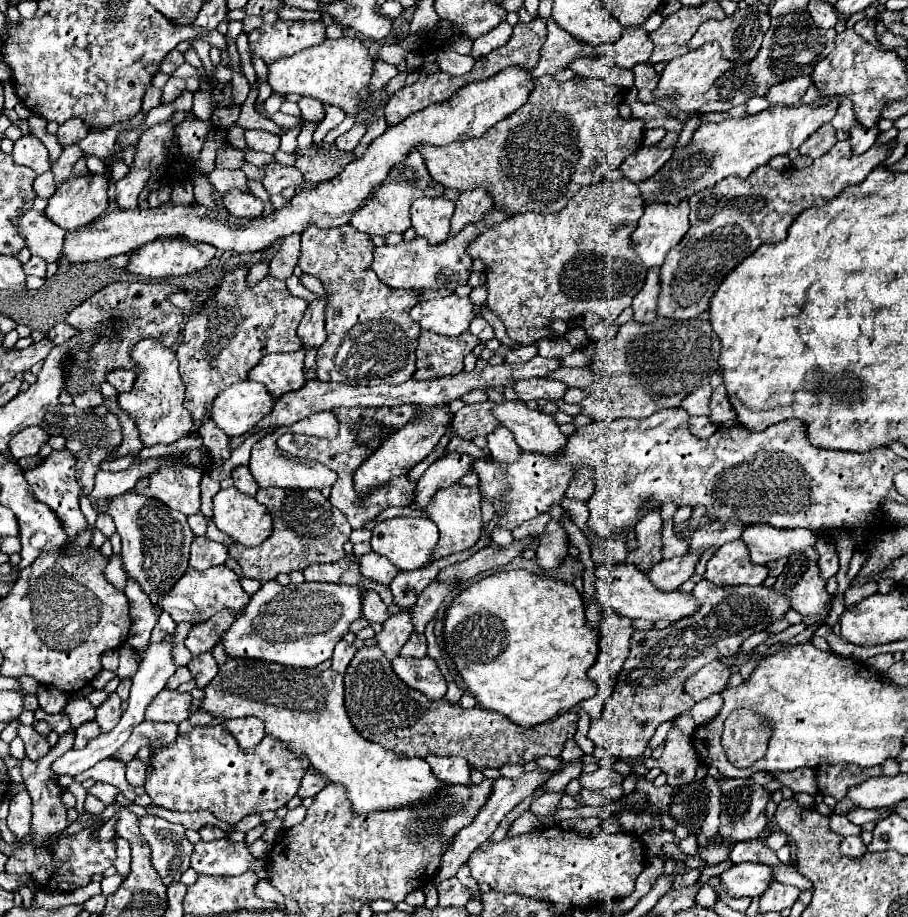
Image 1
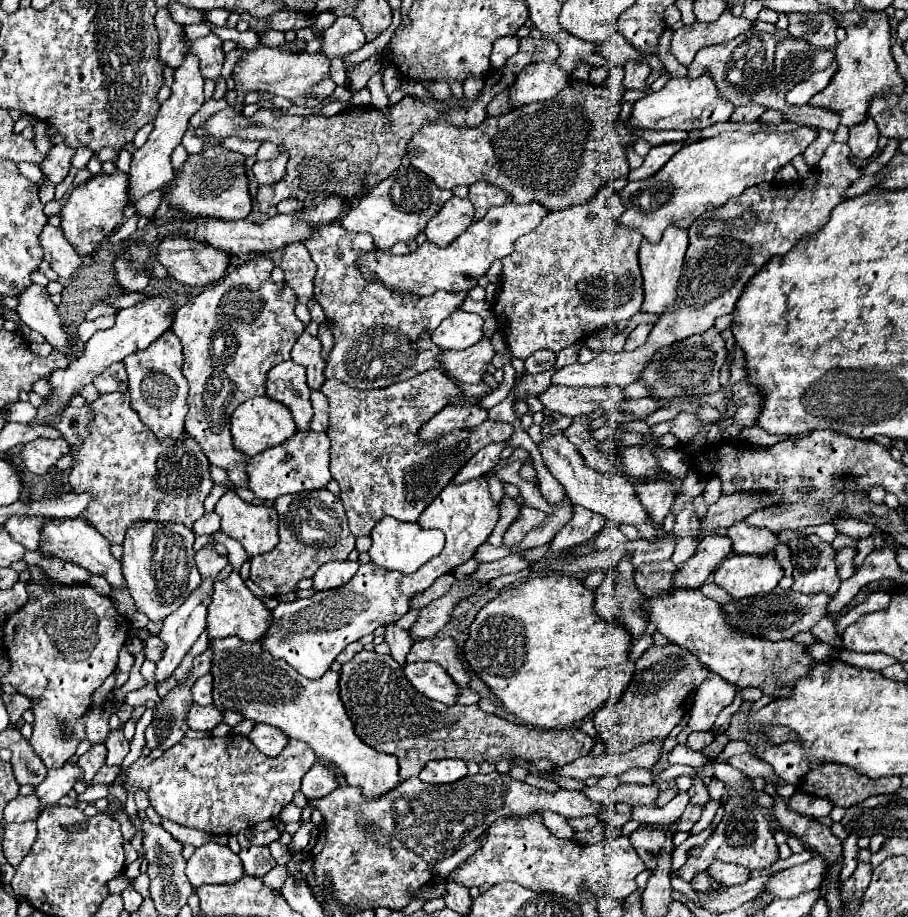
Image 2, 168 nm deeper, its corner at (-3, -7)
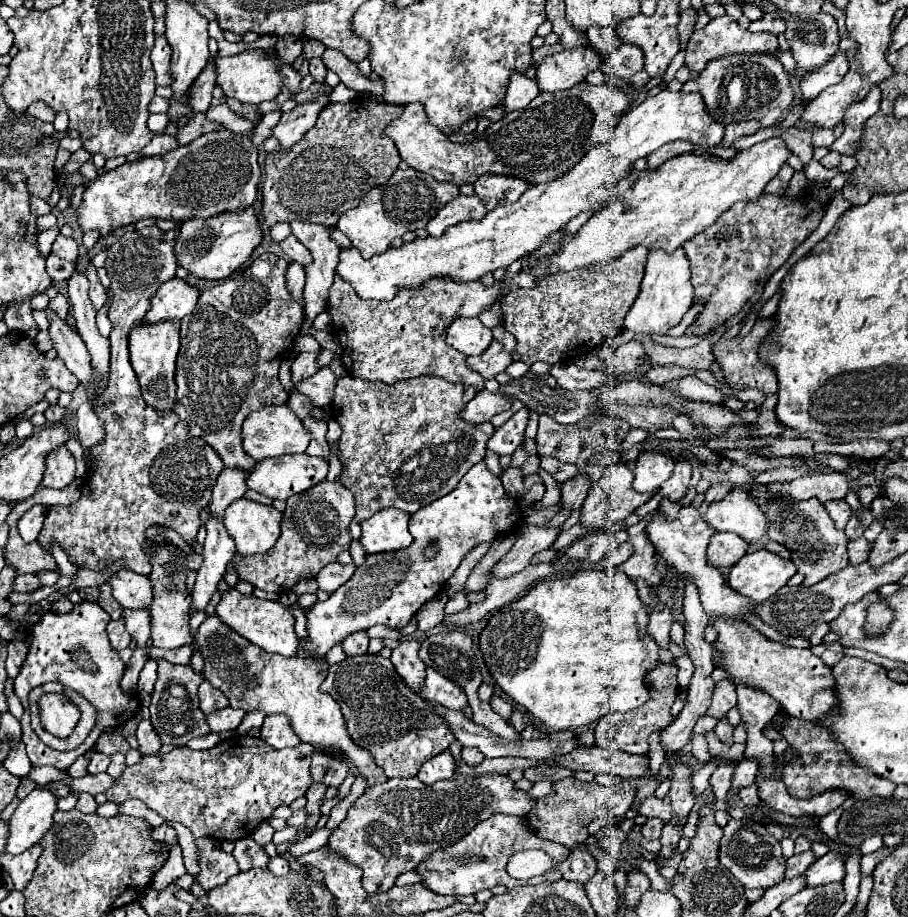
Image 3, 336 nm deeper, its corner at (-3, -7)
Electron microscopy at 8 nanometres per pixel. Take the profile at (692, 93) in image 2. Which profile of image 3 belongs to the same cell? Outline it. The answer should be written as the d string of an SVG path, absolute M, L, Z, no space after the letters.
M663 89L621 117L617 143L593 147L585 153L581 163L561 179L535 185L527 189L517 203L499 203L481 221L453 225L441 237L417 237L411 243L373 255L371 259L363 259L357 249L341 251L337 273L353 285L359 297L379 301L393 299L401 289L423 287L425 281L433 277L449 277L455 283L479 281L499 267L509 267L525 253L533 253L551 231L561 229L581 211L599 211L605 207L605 203L613 199L617 183L631 171L635 159L647 157L661 145L677 139L715 147L723 139L723 127L725 125L707 113L701 93L671 93Z

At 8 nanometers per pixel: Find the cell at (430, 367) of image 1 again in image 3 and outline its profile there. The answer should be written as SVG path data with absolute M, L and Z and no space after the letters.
M493 341L481 355L467 357L467 367L477 371L483 379L493 379L497 373L505 371L511 361L511 355L503 351L501 343Z

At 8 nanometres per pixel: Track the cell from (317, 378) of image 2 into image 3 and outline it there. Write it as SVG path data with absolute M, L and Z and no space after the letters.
M323 367L313 377L305 379L301 385L297 385L297 389L301 393L305 393L317 407L327 407L333 401L335 381L337 381L337 377L327 367Z

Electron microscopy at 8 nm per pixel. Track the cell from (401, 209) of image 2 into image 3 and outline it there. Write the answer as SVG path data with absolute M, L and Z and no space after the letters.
M397 169L387 183L369 191L355 209L341 215L337 229L351 239L353 247L359 249L365 259L369 259L377 253L385 253L395 237L425 227L429 219L457 195L459 187L453 183L439 183L431 175L415 169Z

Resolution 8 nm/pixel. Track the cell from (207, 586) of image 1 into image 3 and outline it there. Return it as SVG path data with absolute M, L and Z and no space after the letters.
M229 587L225 593L221 593L221 601L217 603L215 615L229 625L233 631L237 631L241 637L251 641L253 645L259 645L261 649L269 653L281 653L281 655L297 655L297 645L299 639L293 631L295 617L291 611L281 605L279 601L269 601L269 599L259 599L255 595L243 595L235 587Z

